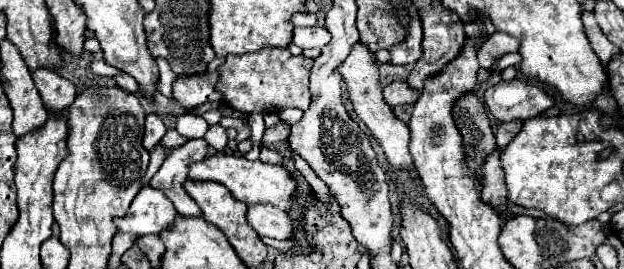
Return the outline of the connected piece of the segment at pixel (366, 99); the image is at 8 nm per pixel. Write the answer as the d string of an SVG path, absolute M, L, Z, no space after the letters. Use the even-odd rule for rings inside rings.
M357 41L349 53L349 57L335 69L335 73L339 73L347 85L347 91L349 91L349 101L353 103L353 109L355 113L359 115L359 119L369 127L371 135L379 141L379 145L383 147L383 153L389 161L389 165L395 169L395 171L407 171L413 181L417 185L421 185L419 177L415 175L415 169L413 169L413 159L409 155L409 127L407 123L403 123L395 113L393 109L385 103L383 99L383 93L381 93L381 85L379 85L379 65L377 65L377 59L373 55L373 51L369 51L369 47L361 41Z

